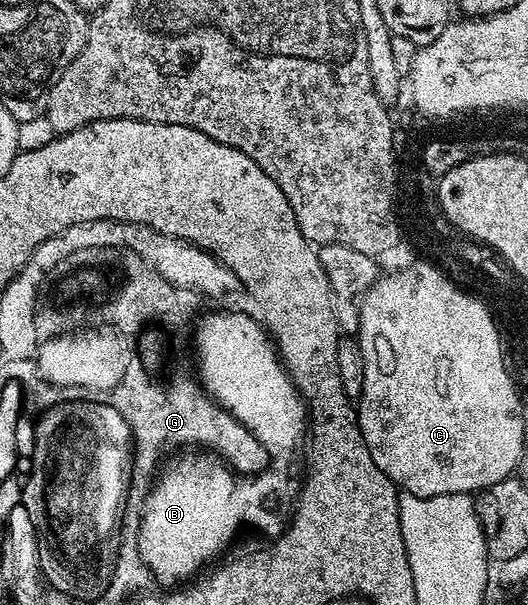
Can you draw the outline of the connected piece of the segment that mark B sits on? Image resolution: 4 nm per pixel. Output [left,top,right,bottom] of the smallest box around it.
[140,451,301,587]

